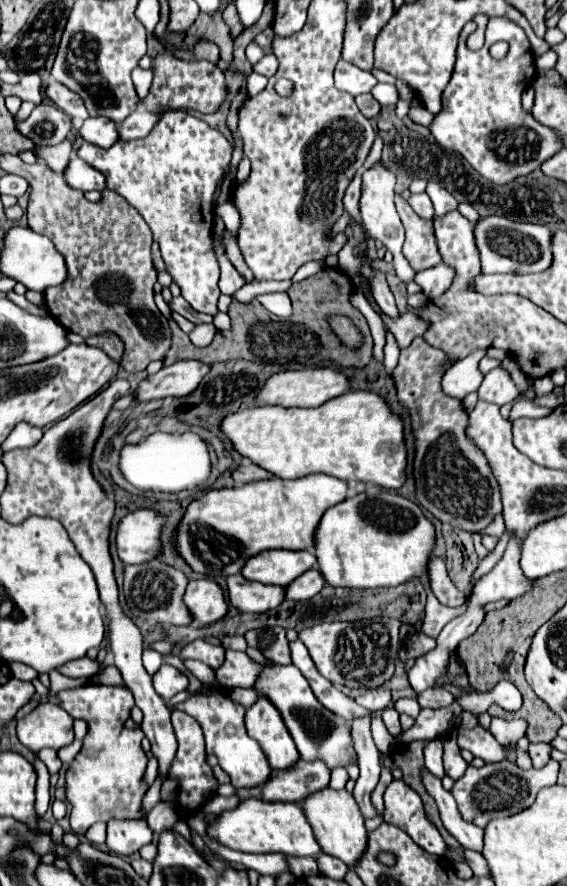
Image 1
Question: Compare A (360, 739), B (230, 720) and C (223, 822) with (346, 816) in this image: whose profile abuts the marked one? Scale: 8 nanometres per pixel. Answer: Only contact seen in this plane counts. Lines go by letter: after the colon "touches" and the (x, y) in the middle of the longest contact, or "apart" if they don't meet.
A: touches (358, 806)
B: apart
C: touches (311, 827)

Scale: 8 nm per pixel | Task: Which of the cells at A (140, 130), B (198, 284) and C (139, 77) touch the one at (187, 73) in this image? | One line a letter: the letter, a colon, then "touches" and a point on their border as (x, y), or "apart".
A: touches (150, 110)
B: touches (175, 109)
C: touches (150, 85)

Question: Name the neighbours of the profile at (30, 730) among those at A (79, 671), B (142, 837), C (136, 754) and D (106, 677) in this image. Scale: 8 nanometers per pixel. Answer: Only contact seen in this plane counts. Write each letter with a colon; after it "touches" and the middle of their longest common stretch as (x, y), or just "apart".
A: apart
B: apart
C: touches (64, 709)
D: apart

